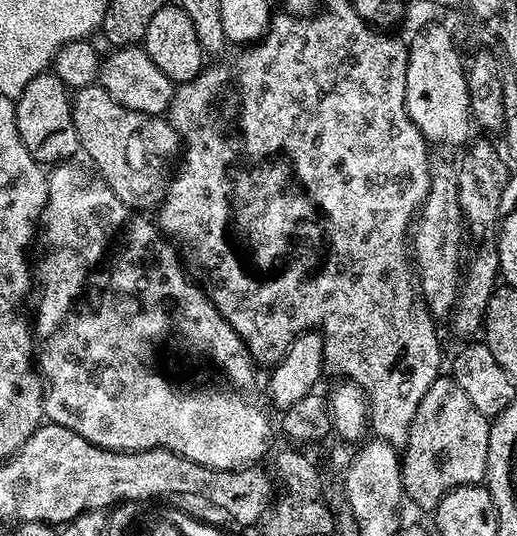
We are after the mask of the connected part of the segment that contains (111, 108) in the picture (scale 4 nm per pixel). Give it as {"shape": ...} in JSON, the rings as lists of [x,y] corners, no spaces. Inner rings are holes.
{"shape":[[[99,84],[85,86],[73,95],[74,106],[69,107],[68,117],[74,124],[74,133],[77,141],[86,149],[88,157],[94,161],[97,177],[101,178],[106,186],[121,200],[124,205],[135,212],[146,212],[157,207],[166,195],[166,188],[170,184],[172,171],[180,158],[180,143],[178,133],[170,127],[165,117],[145,114],[126,108],[116,100]]]}

